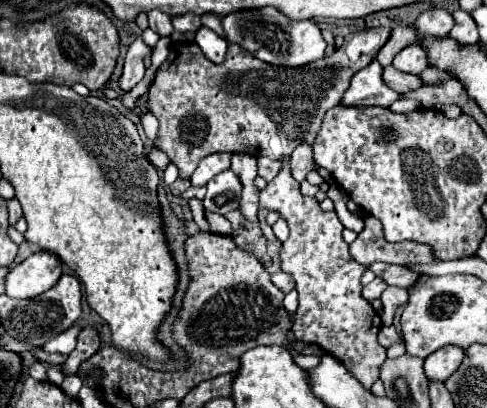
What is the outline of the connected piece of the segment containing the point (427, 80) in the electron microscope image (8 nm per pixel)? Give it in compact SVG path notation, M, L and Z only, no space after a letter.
M429 65L421 75L419 75L419 79L423 81L423 85L439 85L439 83L443 83L443 81L447 81L447 79L455 79L455 77L451 77L447 71L443 73L437 73L437 69L435 69L435 65Z

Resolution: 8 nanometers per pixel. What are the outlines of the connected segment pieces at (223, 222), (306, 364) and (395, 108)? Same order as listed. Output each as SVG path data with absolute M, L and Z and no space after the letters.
M205 213L207 221L209 221L209 227L211 227L211 233L217 233L217 235L231 235L231 223L223 217L223 215L217 215L217 213Z
M299 354L299 355L293 356L293 360L299 367L307 370L307 369L312 369L313 367L316 367L319 364L321 357L317 355Z
M399 99L389 109L393 113L407 113L407 111L415 111L417 107L419 107L419 101L415 101L415 99Z

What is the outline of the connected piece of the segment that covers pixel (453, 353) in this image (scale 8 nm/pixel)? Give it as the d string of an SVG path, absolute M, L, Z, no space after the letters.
M447 345L445 349L439 349L435 353L431 353L429 357L425 357L425 377L429 381L445 381L451 377L451 373L461 365L465 357L463 349L457 349L453 345Z

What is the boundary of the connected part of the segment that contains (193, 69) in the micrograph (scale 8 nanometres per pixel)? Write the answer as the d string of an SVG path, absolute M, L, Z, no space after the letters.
M371 27L367 31L357 31L345 37L345 43L335 49L333 55L315 61L305 67L277 67L259 61L251 53L245 53L239 45L229 45L227 59L221 65L213 65L197 47L197 43L171 43L169 57L157 69L155 81L149 87L149 111L159 119L159 133L155 147L163 151L169 161L179 169L179 177L187 179L197 163L211 153L249 153L253 157L271 157L281 159L293 151L301 141L313 143L325 111L341 103L345 89L349 87L351 77L367 67L387 43L391 29L389 27Z

